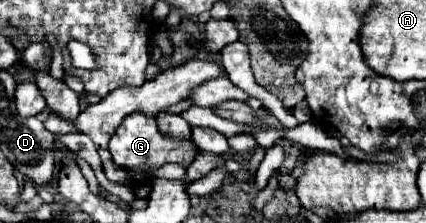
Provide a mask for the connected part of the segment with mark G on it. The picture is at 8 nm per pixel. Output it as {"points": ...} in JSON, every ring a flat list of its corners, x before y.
{"points":[[139,111,131,113,125,121,127,121,127,125,121,125,113,133,113,137,109,141,109,153,115,161,115,165,127,169,133,175,135,183,139,183,139,185,145,183,151,177,153,169,157,169,165,163,191,165,191,161,197,153,197,147,193,141,187,141,187,139,185,141,173,141,171,137,167,137,165,133,159,131,155,117,147,117,145,113,139,113]]}

